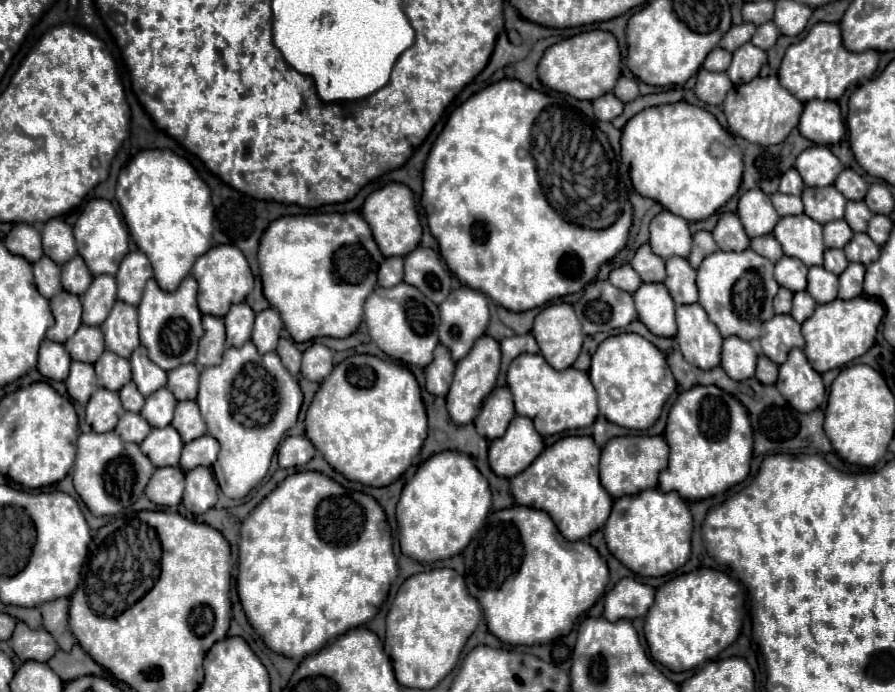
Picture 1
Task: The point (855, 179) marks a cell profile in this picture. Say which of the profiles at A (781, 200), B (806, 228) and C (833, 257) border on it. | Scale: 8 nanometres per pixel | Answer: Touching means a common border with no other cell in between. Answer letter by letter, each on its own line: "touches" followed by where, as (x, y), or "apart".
A: apart
B: apart
C: apart

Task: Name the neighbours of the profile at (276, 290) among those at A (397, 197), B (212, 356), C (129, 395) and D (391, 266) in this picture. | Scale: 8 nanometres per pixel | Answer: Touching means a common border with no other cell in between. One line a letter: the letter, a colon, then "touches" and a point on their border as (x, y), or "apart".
A: touches (372, 234)
B: apart
C: apart
D: touches (377, 271)

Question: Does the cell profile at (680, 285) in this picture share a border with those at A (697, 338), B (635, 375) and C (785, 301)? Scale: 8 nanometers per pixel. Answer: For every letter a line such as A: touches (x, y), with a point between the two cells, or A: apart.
A: touches (686, 303)
B: apart
C: apart

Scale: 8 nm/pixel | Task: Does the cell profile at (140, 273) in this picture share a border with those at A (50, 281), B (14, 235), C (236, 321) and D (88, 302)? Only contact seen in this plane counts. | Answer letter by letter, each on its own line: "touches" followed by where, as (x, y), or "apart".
A: apart
B: apart
C: apart
D: touches (116, 287)

